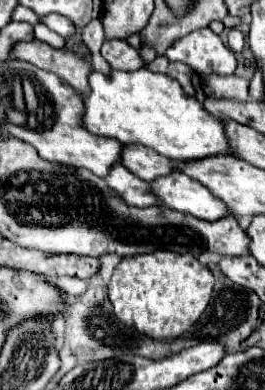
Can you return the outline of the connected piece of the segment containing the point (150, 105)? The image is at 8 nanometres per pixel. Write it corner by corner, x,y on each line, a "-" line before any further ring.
141,67
137,71
111,71
109,75
91,71
89,85
91,85
91,93
83,101
85,109
83,109
83,117
81,117
81,123
89,133
117,139
123,145
127,145
127,143
145,145
145,147
157,151
159,155
169,157
171,161
193,161
193,159
201,159
207,155
229,153
229,145
225,141
223,125
219,123
219,119
209,115
195,97
185,95
181,85
169,75
153,73
147,67

